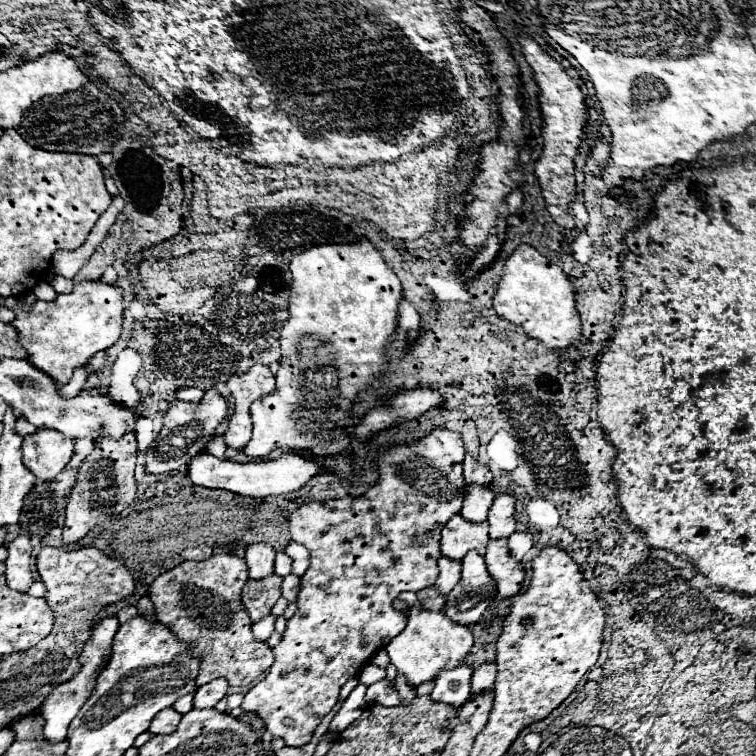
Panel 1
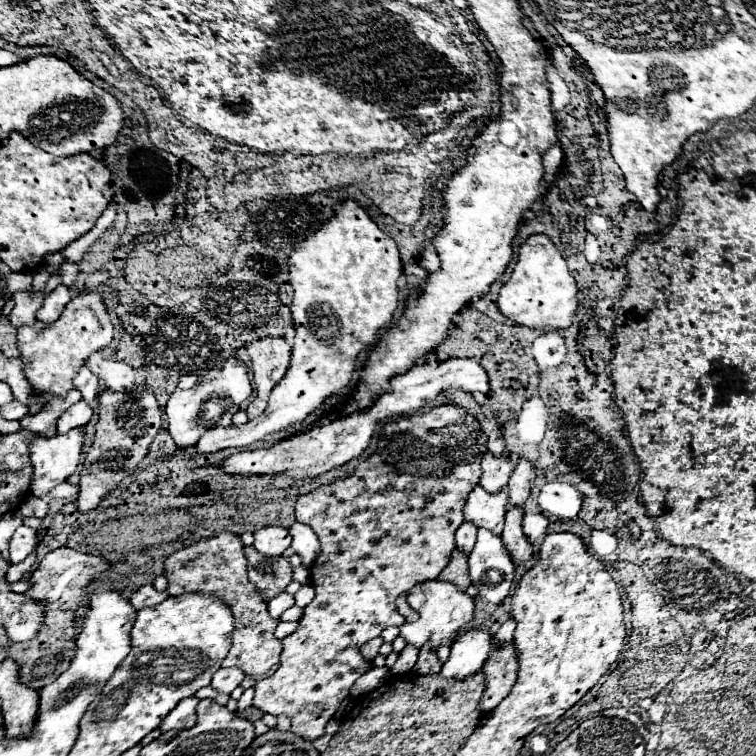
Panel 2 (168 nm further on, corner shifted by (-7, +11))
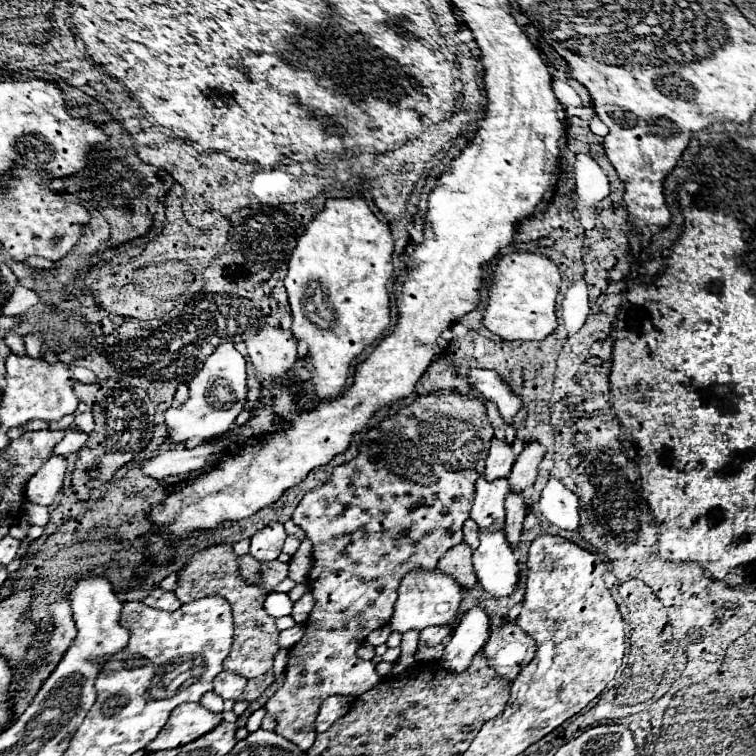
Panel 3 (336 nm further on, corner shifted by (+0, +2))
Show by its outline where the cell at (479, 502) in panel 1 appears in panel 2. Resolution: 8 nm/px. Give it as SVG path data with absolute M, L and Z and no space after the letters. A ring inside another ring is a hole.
M486 453L482 459L480 485L492 493L500 491L508 483L514 467L514 461L510 461L508 457L494 457L492 453Z

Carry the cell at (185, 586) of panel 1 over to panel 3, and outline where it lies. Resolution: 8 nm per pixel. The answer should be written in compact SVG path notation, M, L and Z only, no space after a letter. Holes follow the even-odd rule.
M229 544L207 546L203 550L195 552L193 556L189 556L177 574L175 596L183 604L199 600L203 596L221 596L221 598L229 600L233 616L235 616L235 640L233 640L229 656L223 662L223 670L233 670L235 674L243 674L243 678L247 678L247 680L263 676L265 672L271 670L273 658L279 650L279 646L277 646L279 630L275 626L275 618L263 610L267 592L261 588L251 588L239 576L237 554L233 552L233 548Z

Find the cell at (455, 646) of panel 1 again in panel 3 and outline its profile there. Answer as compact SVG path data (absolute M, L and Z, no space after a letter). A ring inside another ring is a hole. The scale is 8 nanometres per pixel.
M419 570L419 572L407 574L401 580L397 594L399 598L395 602L395 608L393 608L395 612L389 626L399 634L405 634L409 630L421 630L427 626L449 626L457 618L457 610L461 604L459 584L451 576L441 574L439 570L433 570L433 572Z

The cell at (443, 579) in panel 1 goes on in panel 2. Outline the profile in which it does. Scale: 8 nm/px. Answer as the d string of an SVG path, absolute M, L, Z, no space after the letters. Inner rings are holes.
M464 521L460 525L460 529L456 531L456 547L464 549L464 551L472 551L472 547L476 543L476 531L478 531L478 527L474 523Z

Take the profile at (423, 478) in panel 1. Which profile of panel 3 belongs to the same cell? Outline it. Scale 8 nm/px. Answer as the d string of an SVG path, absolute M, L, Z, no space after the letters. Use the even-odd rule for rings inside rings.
M439 390L435 394L429 394L429 396L421 396L417 398L413 404L405 406L399 410L399 414L391 416L391 418L385 418L377 428L369 430L367 436L363 438L361 446L359 446L359 456L353 458L351 462L345 462L343 466L337 466L333 468L333 474L329 478L329 482L325 482L319 490L315 492L309 492L301 498L301 502L297 504L295 512L293 512L293 522L297 526L301 526L307 534L307 538L313 542L313 568L311 568L311 576L317 576L313 580L307 582L311 594L315 596L315 606L309 614L309 620L305 622L305 634L303 638L289 650L287 654L287 666L285 666L285 678L283 678L283 686L267 700L265 704L265 710L269 716L273 716L277 720L277 728L275 732L281 734L283 738L287 738L289 742L297 744L301 750L309 750L311 744L315 742L315 718L317 718L317 712L321 708L321 702L329 696L361 696L363 692L371 690L379 680L381 676L377 674L375 666L371 662L365 662L361 658L357 658L357 648L367 640L367 636L381 628L381 626L387 626L391 622L391 616L393 616L393 604L397 600L397 588L399 588L399 582L405 574L409 574L409 570L419 570L419 568L435 568L439 558L453 546L457 546L461 540L463 540L463 522L469 518L469 510L471 510L471 502L473 502L473 494L475 494L475 482L477 478L483 474L485 470L485 460L487 460L487 454L489 454L489 444L491 444L491 438L493 438L493 428L487 420L487 414L485 414L485 406L477 400L477 398L467 398L467 396L461 396L457 392L449 392L449 390Z

